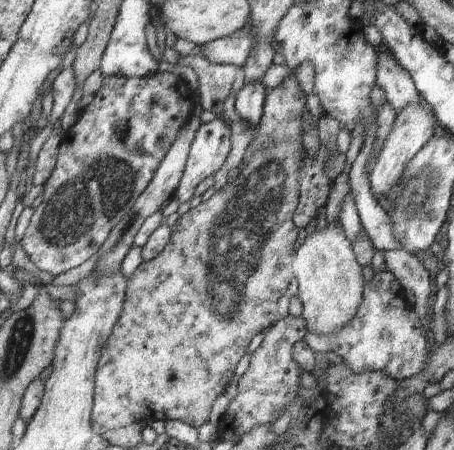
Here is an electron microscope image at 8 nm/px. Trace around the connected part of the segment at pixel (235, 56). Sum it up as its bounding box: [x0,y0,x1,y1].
[197,29,252,68]

